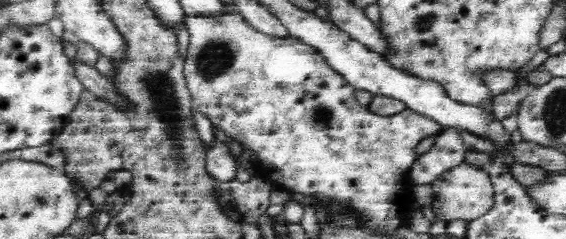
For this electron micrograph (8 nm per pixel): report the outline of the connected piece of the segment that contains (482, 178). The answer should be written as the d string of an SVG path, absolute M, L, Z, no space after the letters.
M461 163L444 171L435 179L435 183L445 183L439 193L434 195L434 202L431 204L433 213L437 220L449 222L463 219L471 222L473 219L482 217L489 212L494 203L494 190L485 169L473 167L469 163Z

